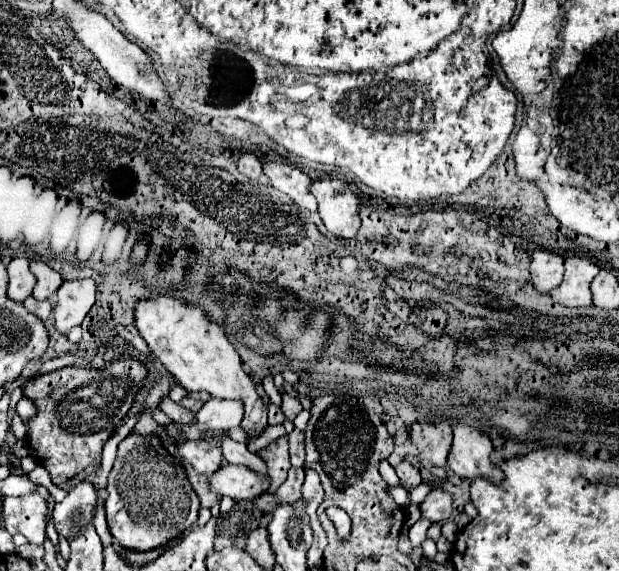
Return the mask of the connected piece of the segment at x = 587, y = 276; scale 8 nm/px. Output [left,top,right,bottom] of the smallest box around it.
[550,256,600,306]

